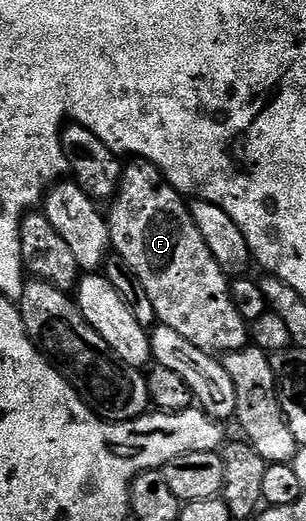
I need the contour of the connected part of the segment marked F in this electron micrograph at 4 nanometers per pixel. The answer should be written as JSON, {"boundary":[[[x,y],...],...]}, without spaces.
{"boundary":[[[131,160],[123,167],[119,191],[106,215],[114,253],[137,272],[137,280],[153,300],[156,319],[212,356],[242,350],[249,342],[249,324],[237,312],[228,275],[213,260],[184,195],[152,162]]]}

